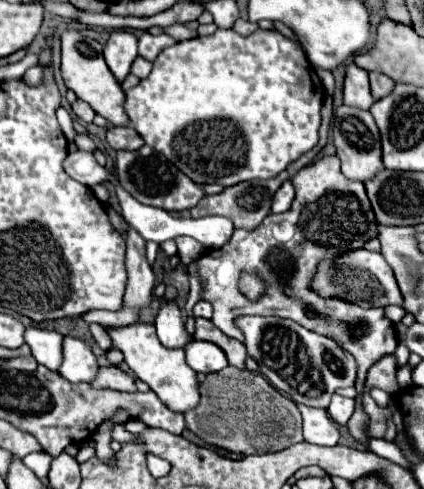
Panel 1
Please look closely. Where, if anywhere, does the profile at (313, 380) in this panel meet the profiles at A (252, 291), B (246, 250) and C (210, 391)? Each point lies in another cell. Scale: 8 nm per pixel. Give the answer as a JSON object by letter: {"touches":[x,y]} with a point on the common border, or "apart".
{"A":"apart","B":{"touches":[303,327]},"C":{"touches":[279,391]}}

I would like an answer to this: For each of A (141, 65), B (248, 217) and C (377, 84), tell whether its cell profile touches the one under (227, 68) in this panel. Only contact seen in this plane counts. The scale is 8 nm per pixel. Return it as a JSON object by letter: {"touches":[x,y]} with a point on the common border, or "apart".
{"A":{"touches":[149,72]},"B":{"touches":[291,162]},"C":"apart"}

